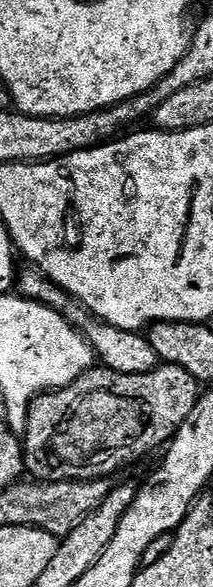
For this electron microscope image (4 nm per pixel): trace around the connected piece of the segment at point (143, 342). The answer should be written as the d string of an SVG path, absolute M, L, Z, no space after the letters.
M27 268L27 273L17 278L16 285L21 296L30 298L31 301L38 301L42 305L47 305L50 309L55 309L62 314L75 329L81 331L90 346L94 349L95 358L105 368L123 373L124 375L140 375L158 368L160 362L156 351L152 347L149 336L141 332L129 333L120 327L112 327L107 321L100 321L97 317L86 312L65 289L52 284L50 280L37 269Z

